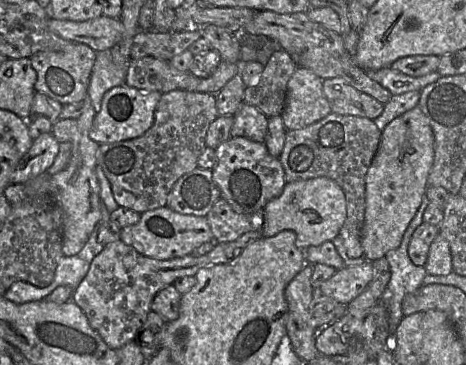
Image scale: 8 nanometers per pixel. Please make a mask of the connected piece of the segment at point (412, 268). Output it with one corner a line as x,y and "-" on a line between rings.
423,197
417,212
403,234
400,245
385,255
391,275
386,288
388,296
384,295
380,300
386,302
393,339
395,339
395,330
404,316
401,309
404,297
421,287
427,274
423,266
413,264
409,258
408,245
413,232
423,222
423,212
429,203
430,200

